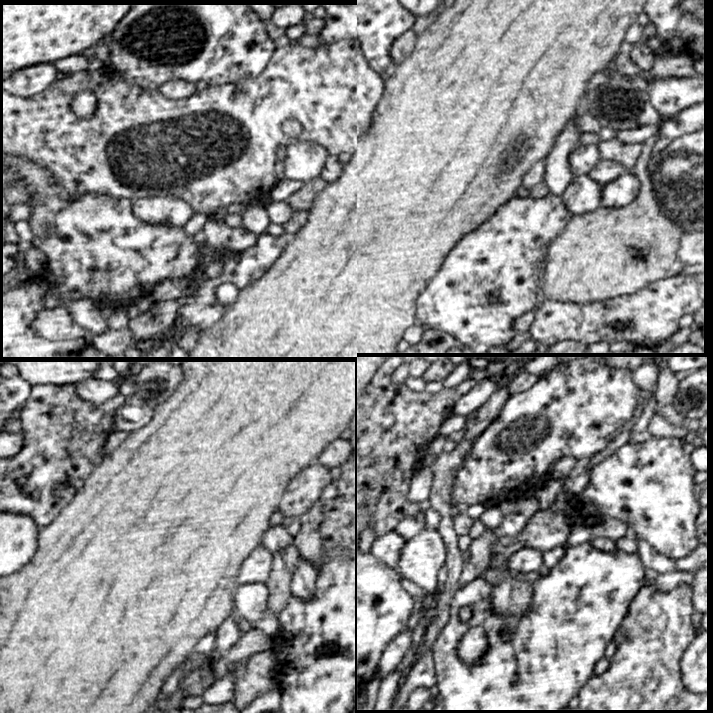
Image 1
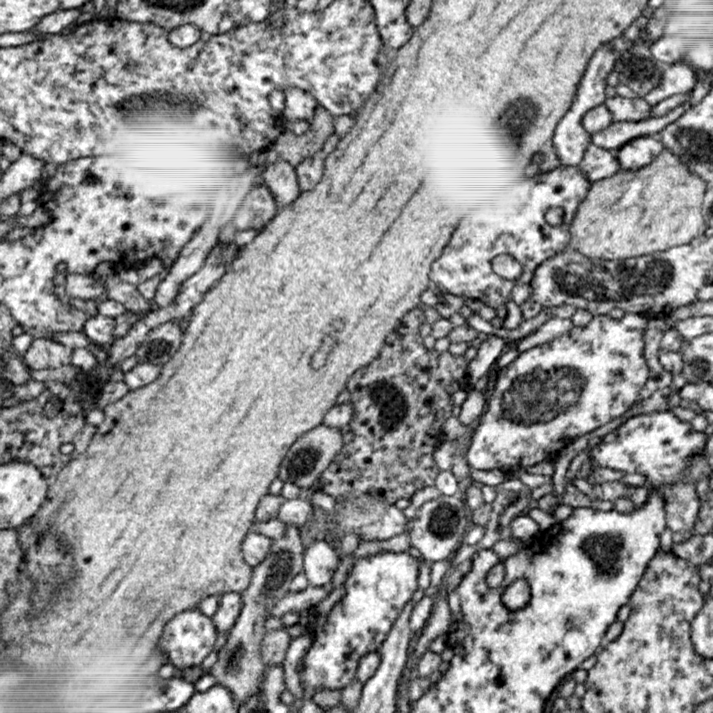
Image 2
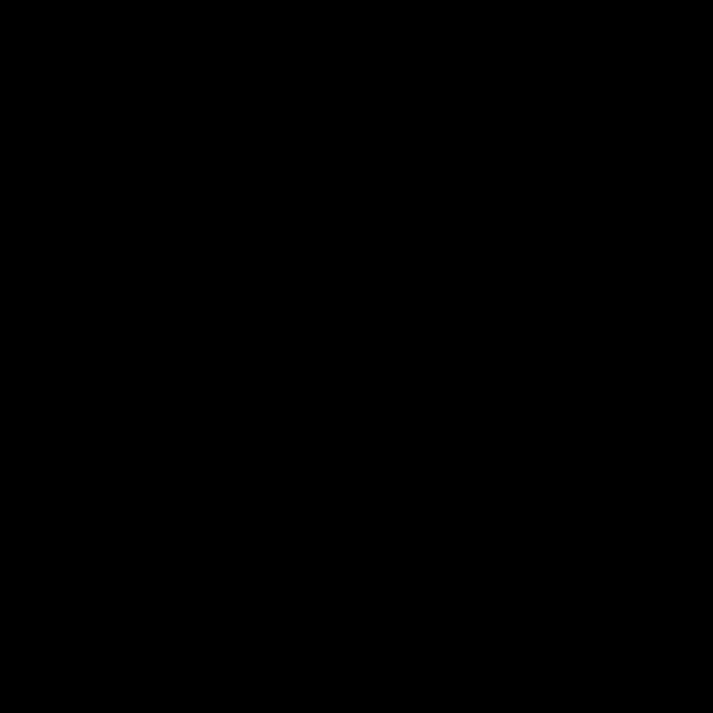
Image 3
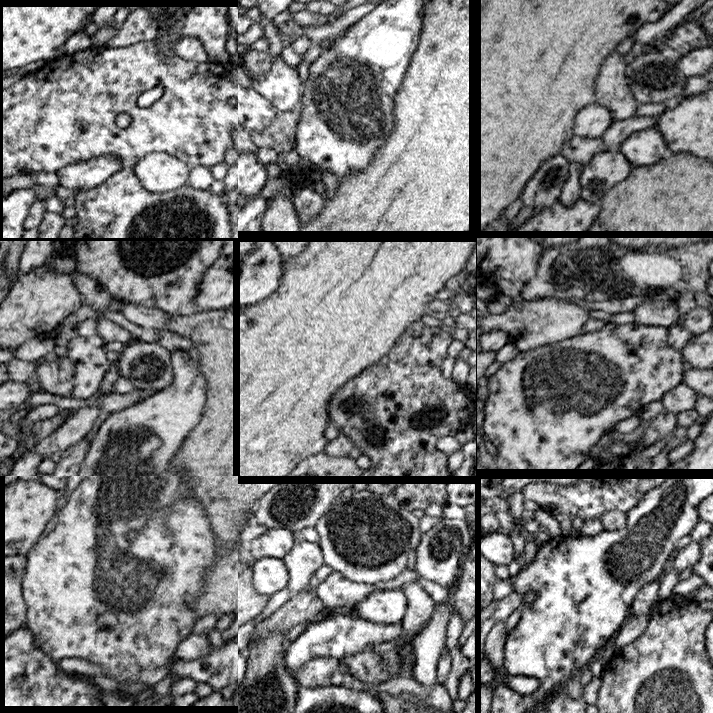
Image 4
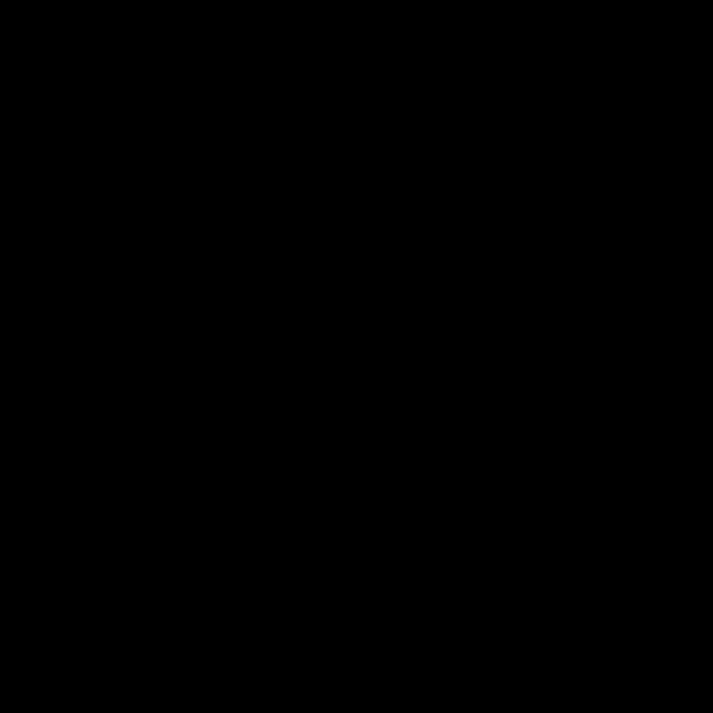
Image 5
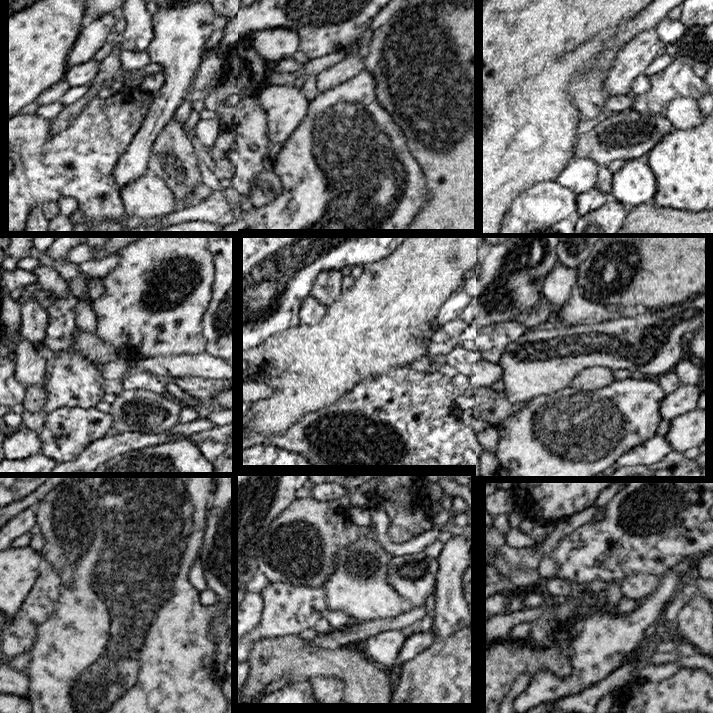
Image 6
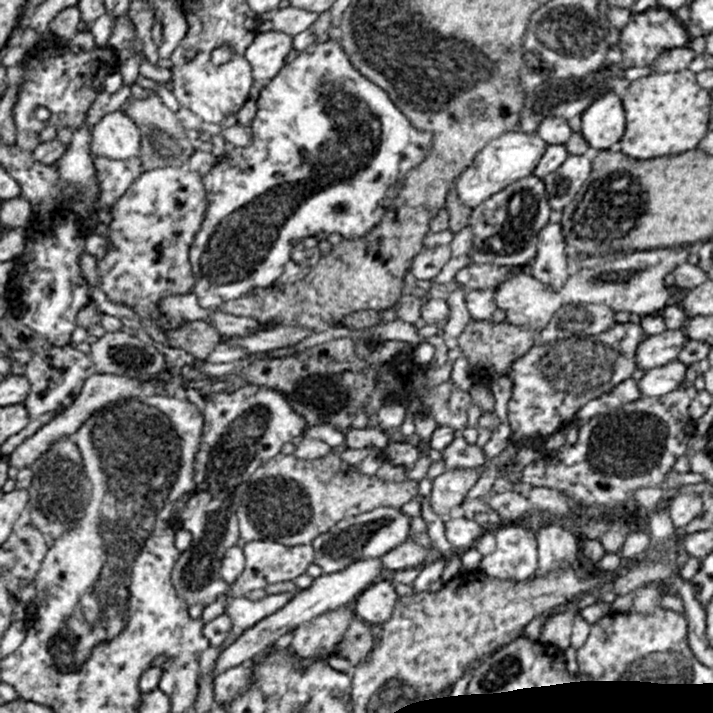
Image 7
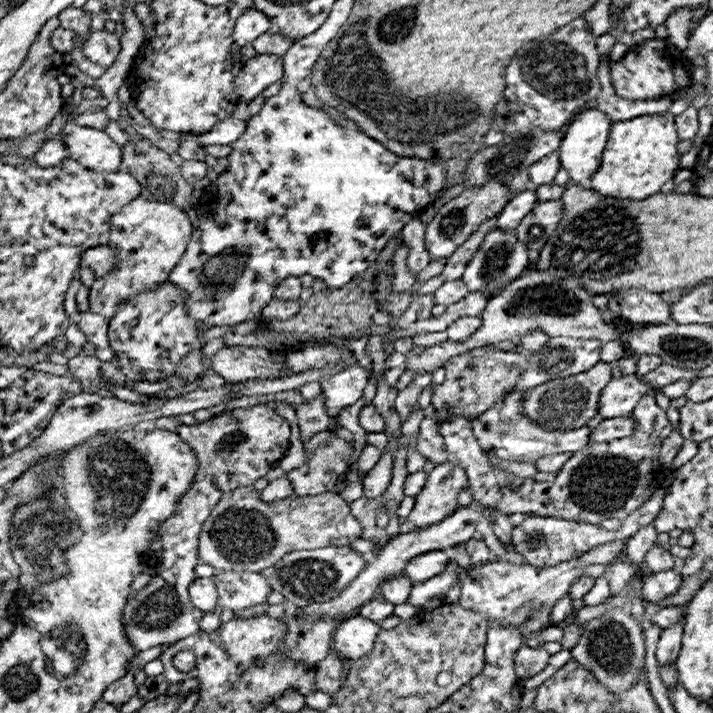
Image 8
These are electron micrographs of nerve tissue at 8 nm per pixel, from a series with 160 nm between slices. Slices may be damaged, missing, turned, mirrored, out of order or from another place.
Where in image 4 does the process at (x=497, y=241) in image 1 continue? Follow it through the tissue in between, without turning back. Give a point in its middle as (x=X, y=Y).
(x=497, y=253)

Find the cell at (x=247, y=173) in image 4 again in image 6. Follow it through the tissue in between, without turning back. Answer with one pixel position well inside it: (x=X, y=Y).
(x=238, y=70)

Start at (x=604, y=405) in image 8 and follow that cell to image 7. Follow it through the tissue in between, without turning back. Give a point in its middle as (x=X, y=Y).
(x=655, y=352)

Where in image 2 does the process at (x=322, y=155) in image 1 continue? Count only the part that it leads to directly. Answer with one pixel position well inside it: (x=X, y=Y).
(x=300, y=106)

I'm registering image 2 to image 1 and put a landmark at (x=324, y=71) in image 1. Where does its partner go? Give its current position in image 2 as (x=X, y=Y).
(x=332, y=27)

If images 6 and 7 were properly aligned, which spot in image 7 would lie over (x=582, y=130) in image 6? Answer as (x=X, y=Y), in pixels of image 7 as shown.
(x=561, y=77)

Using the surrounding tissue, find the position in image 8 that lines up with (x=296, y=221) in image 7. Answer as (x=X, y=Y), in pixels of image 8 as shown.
(x=280, y=252)

